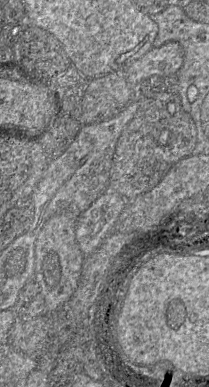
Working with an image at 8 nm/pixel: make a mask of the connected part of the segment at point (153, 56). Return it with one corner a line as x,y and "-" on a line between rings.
170,41
160,47
152,47
122,72
128,83
138,88
151,76
175,77
183,64
183,59
184,52
181,45

